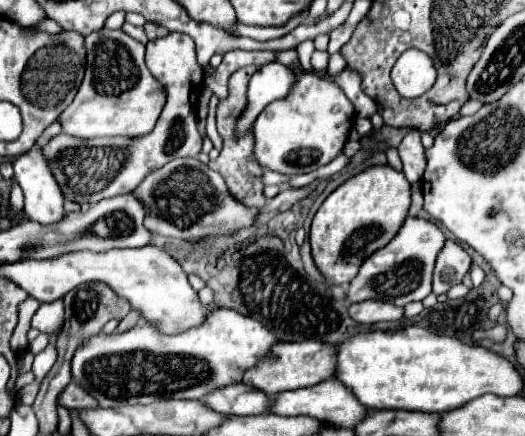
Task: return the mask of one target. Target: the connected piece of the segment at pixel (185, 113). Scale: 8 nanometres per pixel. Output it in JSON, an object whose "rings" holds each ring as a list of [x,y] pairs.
{"rings":[[[171,31],[169,35],[149,41],[147,43],[147,55],[145,55],[147,67],[151,75],[161,83],[167,103],[161,111],[161,117],[157,119],[157,125],[151,133],[141,137],[97,137],[97,139],[75,139],[67,135],[57,135],[49,143],[43,145],[43,155],[49,161],[51,159],[51,173],[55,175],[55,181],[59,183],[63,197],[75,203],[97,203],[99,199],[109,199],[115,195],[123,195],[133,191],[149,171],[157,171],[163,167],[163,163],[169,163],[177,157],[197,157],[201,151],[201,135],[197,131],[197,117],[195,117],[195,103],[203,87],[203,69],[199,67],[195,59],[195,43],[189,35]]]}

